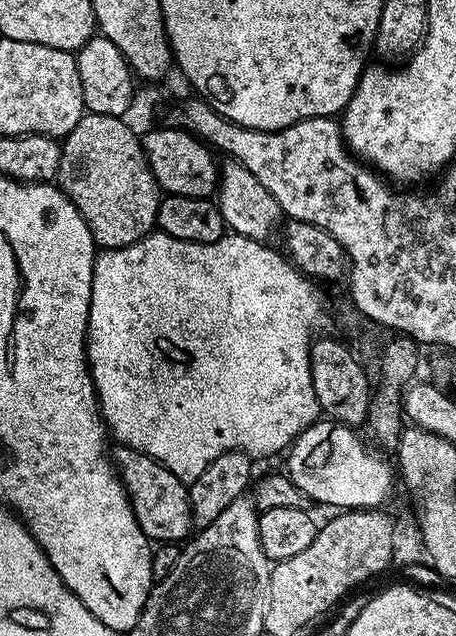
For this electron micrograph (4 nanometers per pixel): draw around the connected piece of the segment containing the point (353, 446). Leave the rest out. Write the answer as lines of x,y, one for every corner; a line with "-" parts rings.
318,422
306,428
288,449
289,468
287,475
291,482
306,496
314,505
330,504
333,510
352,510
355,508
381,508
384,500
389,496
389,487
395,484
395,468
389,464
380,451
372,447
365,448
366,441
352,427
333,422

